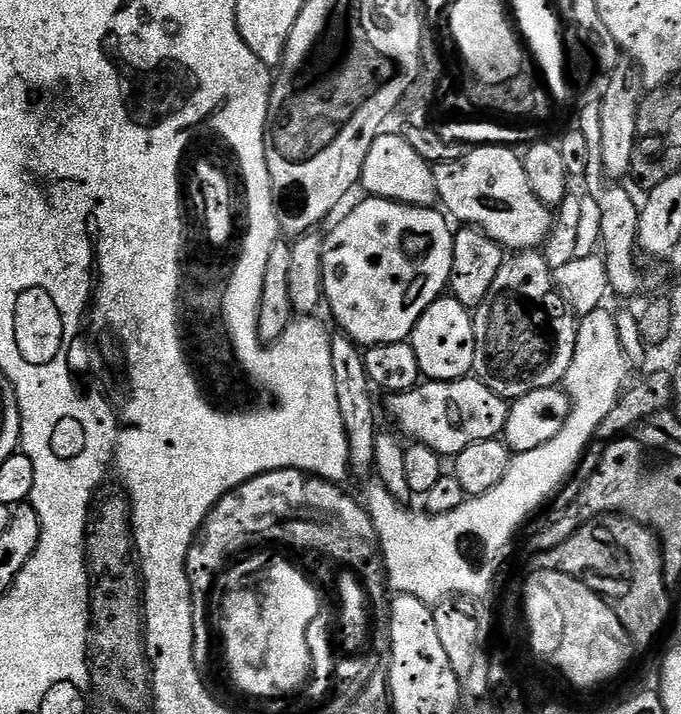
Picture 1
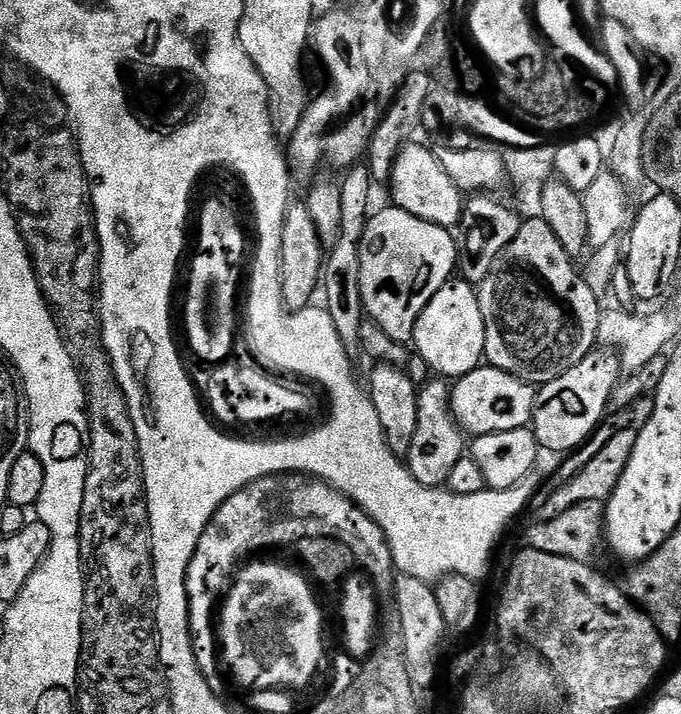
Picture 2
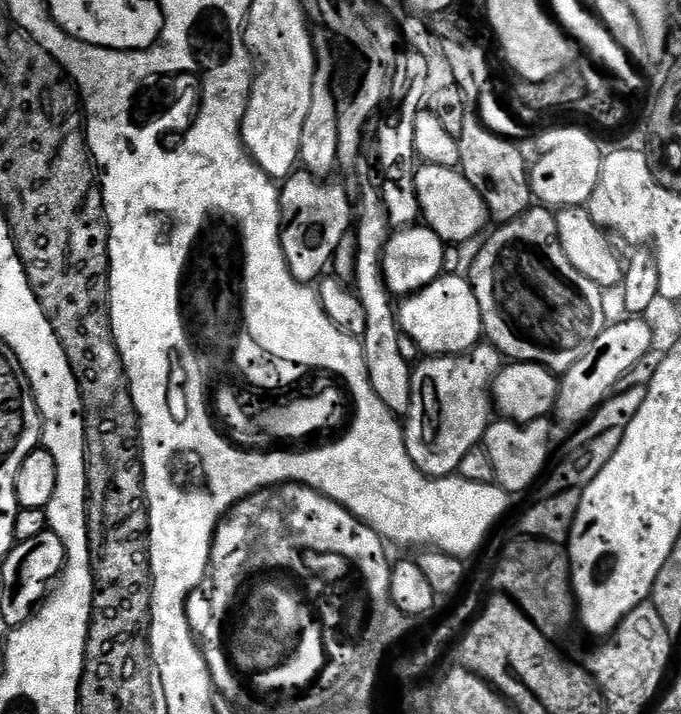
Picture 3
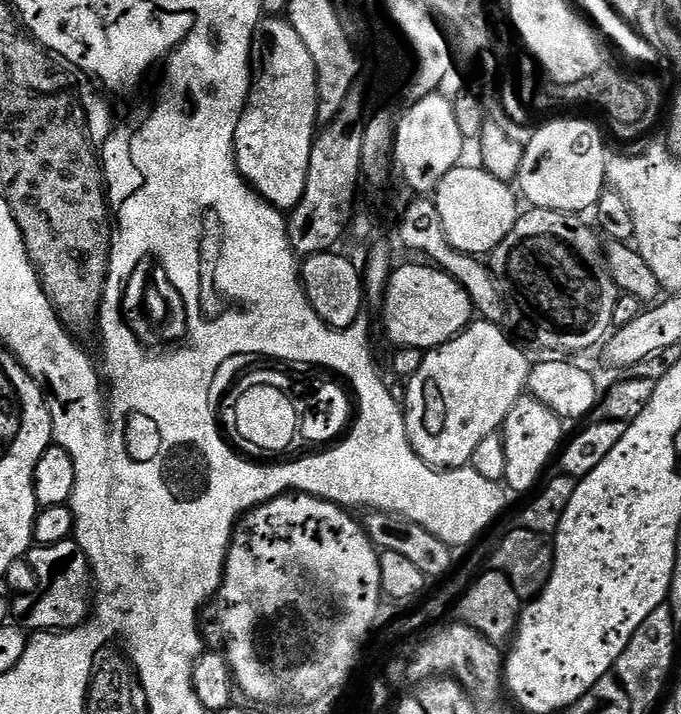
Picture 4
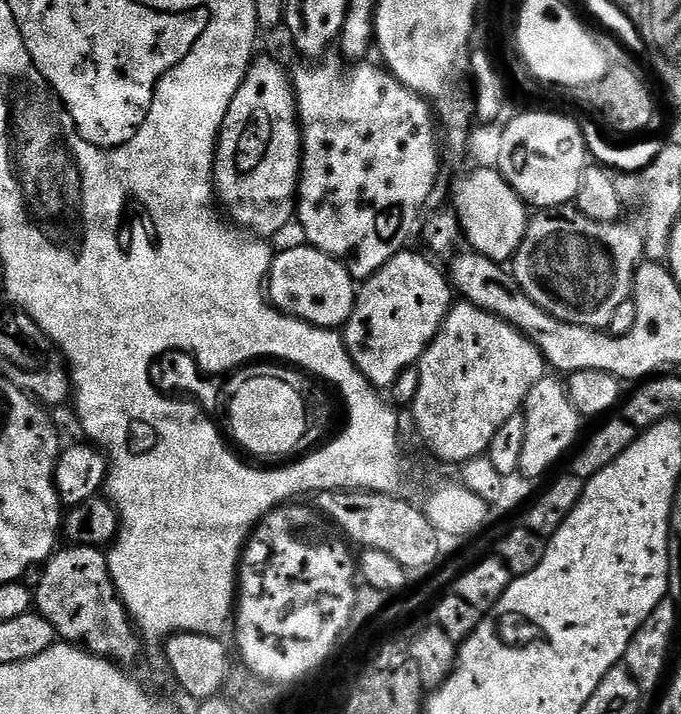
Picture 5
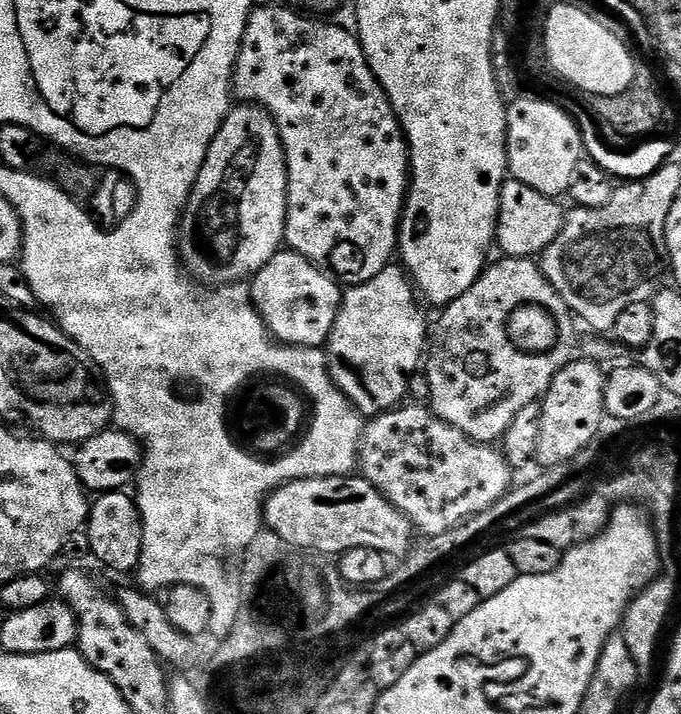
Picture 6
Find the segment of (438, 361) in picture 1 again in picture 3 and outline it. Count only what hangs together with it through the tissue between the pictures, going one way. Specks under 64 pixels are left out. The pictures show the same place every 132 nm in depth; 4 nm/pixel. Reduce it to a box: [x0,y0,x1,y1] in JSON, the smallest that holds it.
[398,274,484,357]

